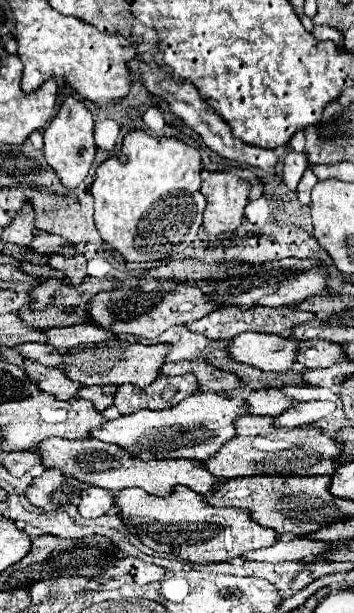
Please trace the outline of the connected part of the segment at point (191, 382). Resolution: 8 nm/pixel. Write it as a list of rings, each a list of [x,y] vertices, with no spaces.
[[[192,374],[186,376],[158,376],[150,386],[118,386],[114,396],[114,406],[120,414],[132,414],[142,408],[148,410],[166,410],[176,406],[182,398],[194,394],[198,390],[198,382]]]

